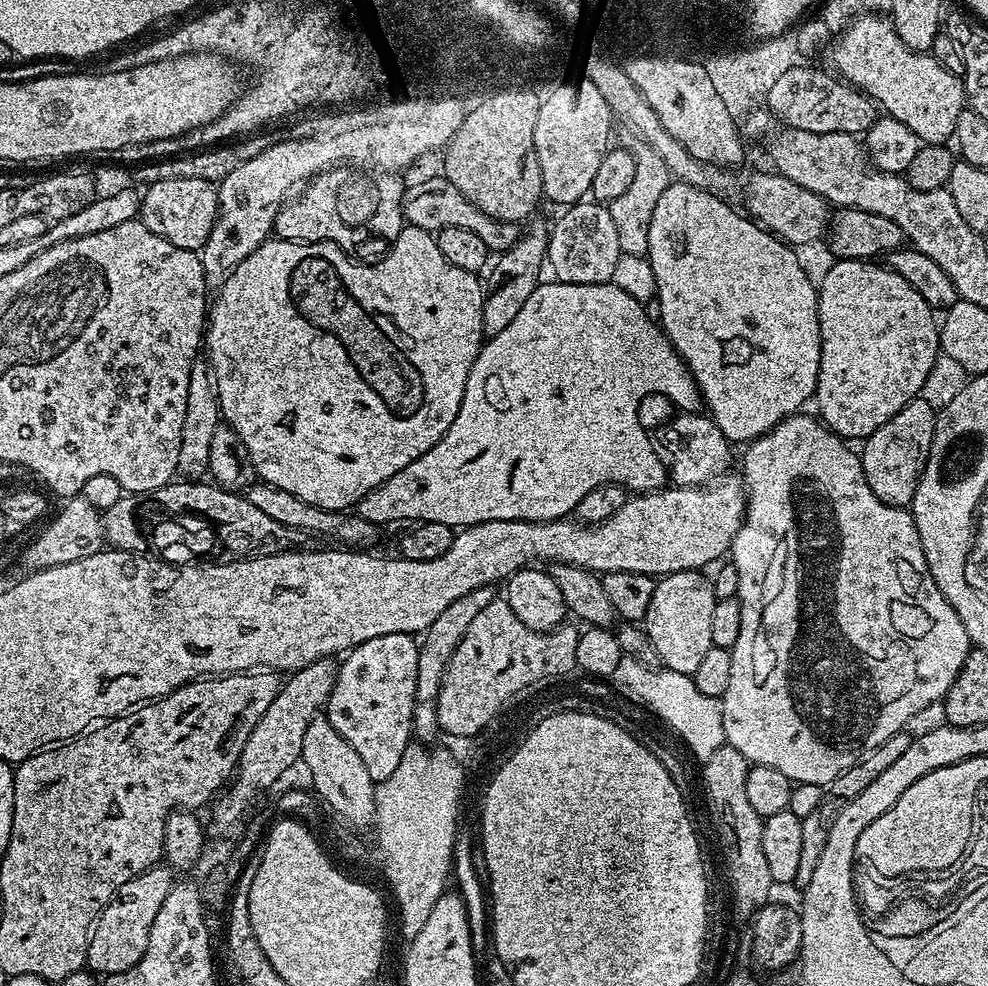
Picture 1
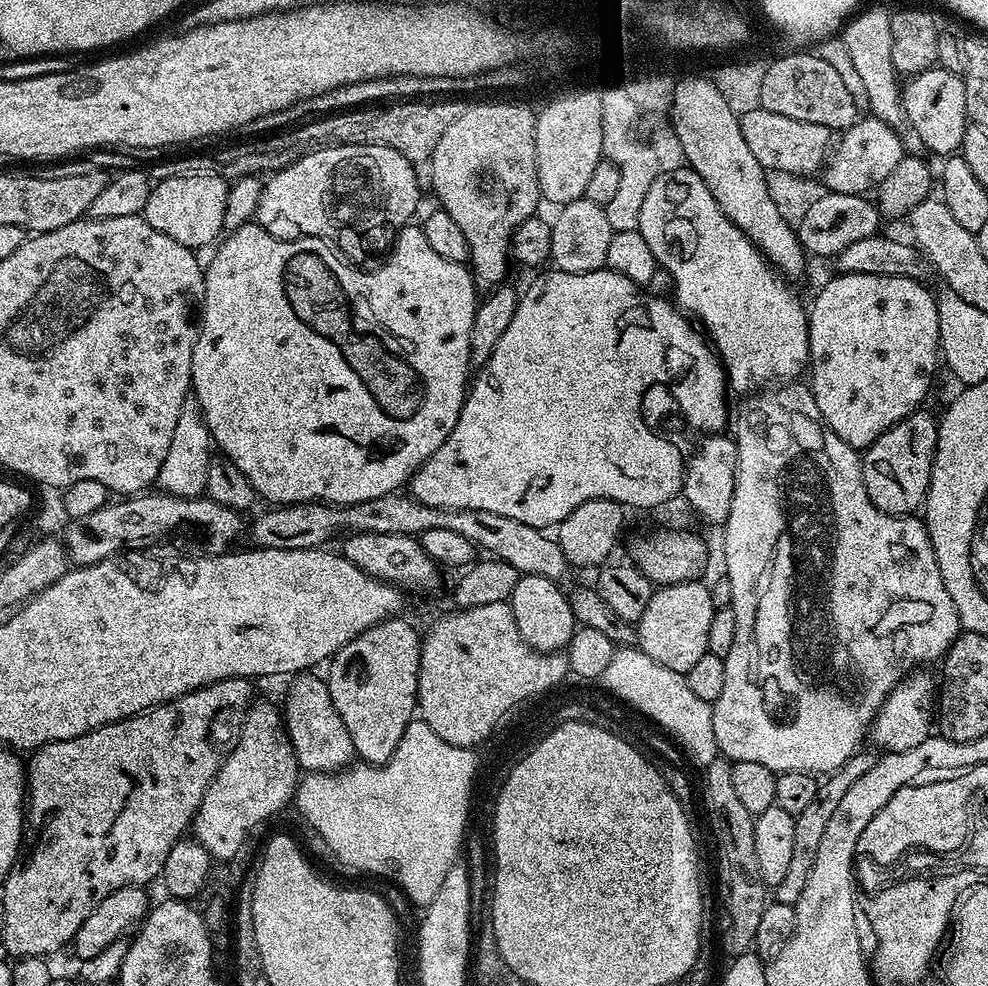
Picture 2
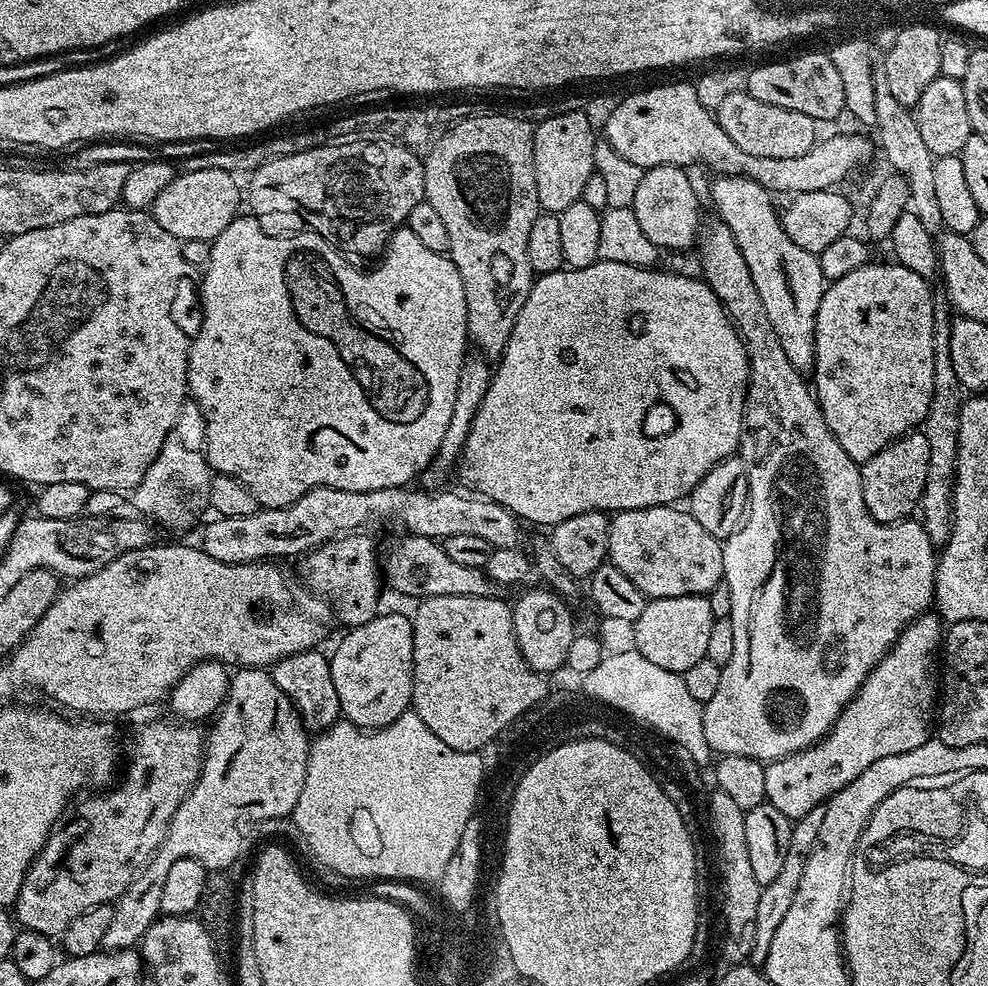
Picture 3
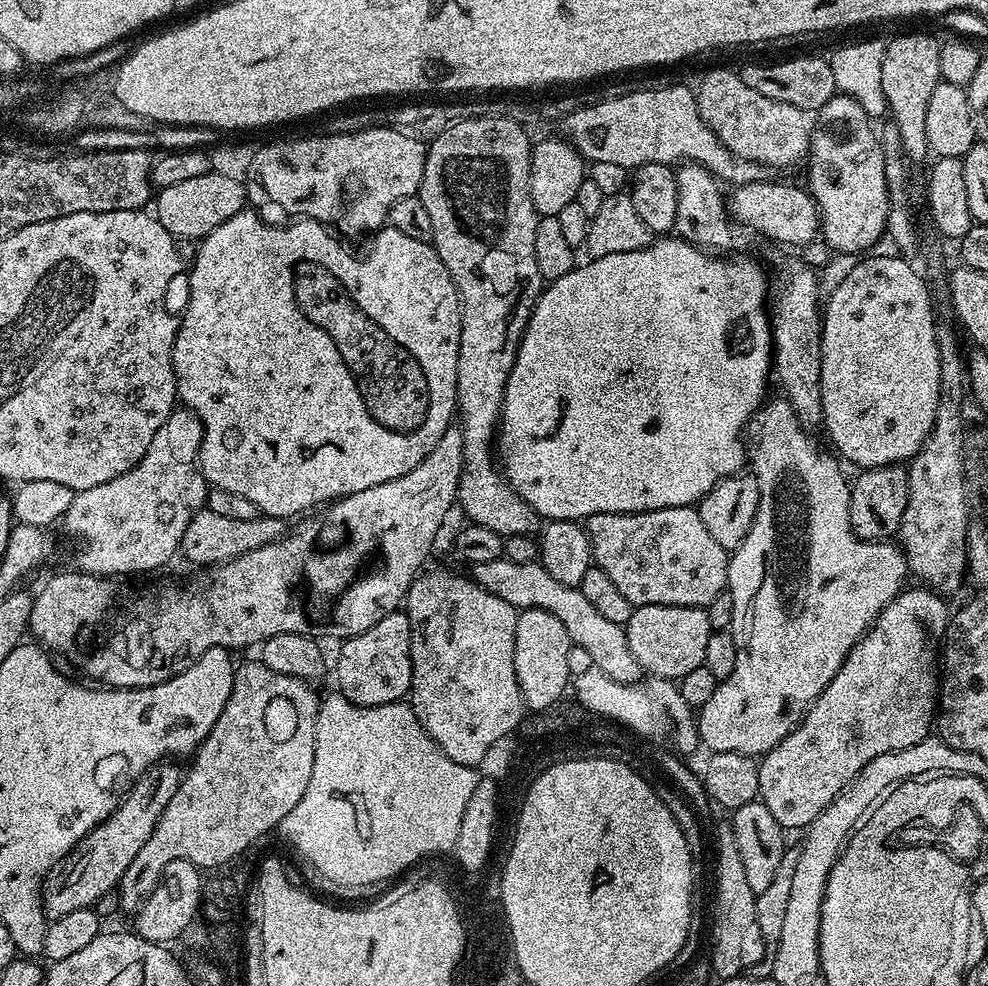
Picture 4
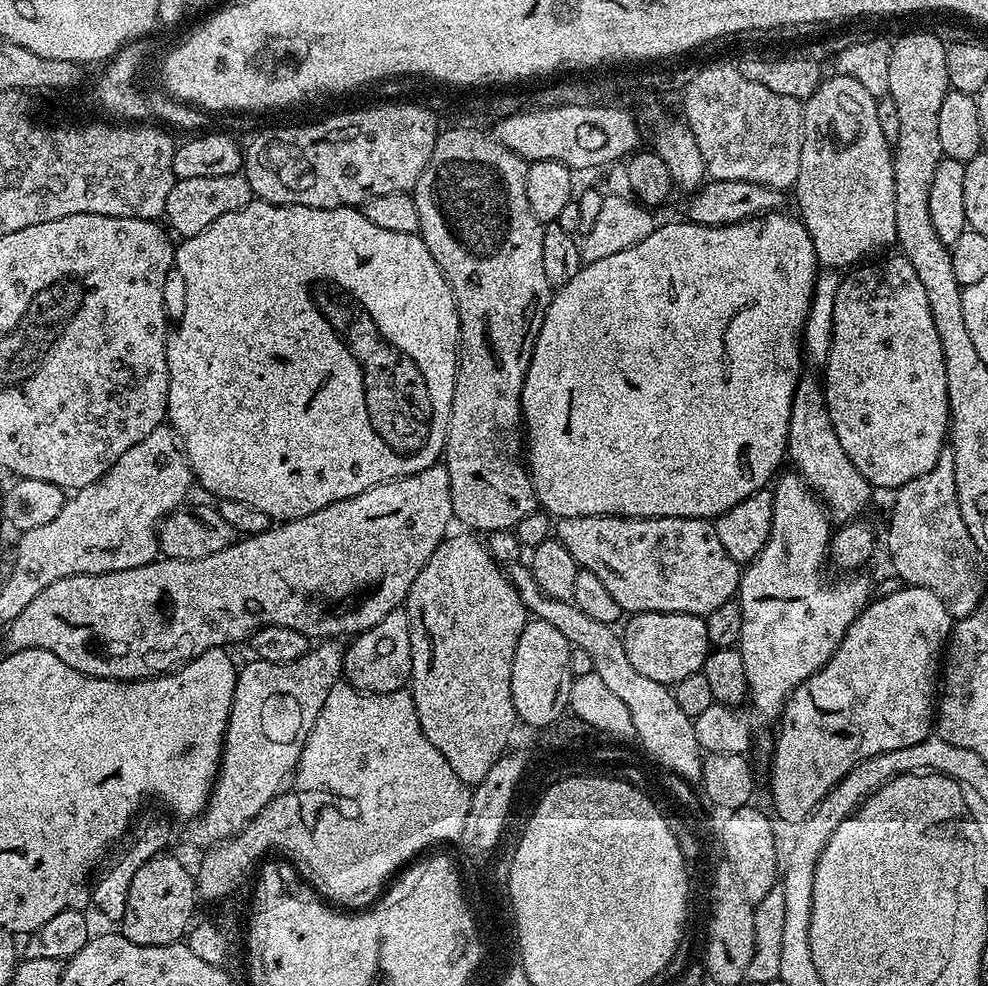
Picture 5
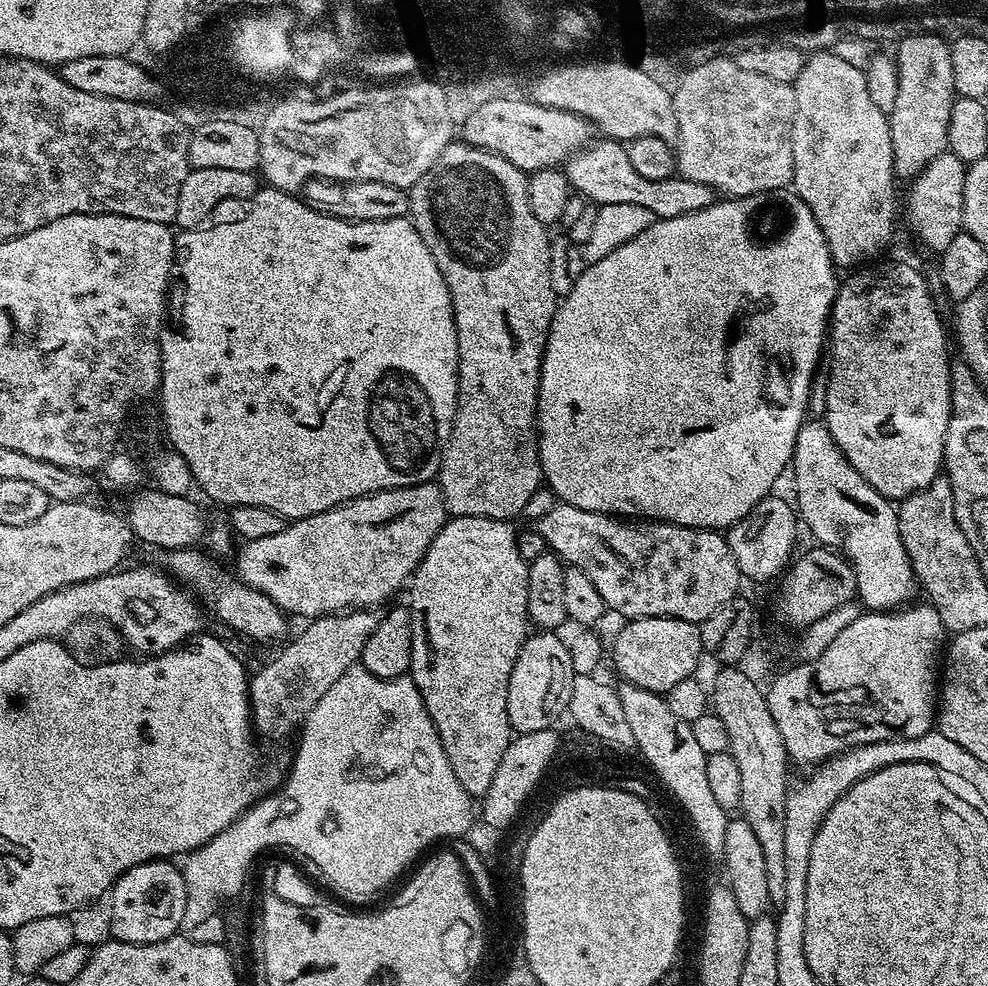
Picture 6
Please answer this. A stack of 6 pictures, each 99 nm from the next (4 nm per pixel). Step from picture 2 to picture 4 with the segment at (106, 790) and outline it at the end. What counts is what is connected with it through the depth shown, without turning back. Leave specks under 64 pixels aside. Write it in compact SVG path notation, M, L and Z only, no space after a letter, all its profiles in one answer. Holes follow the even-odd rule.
M157 762L150 765L129 788L128 795L112 811L110 818L84 836L64 857L42 893L44 914L49 921L62 918L62 914L70 914L74 910L99 905L99 900L119 885L122 874L126 874L138 850L146 846L146 838L154 834L154 826L160 820L162 810L166 810L170 798L174 798L178 790L182 772L172 764L175 763Z

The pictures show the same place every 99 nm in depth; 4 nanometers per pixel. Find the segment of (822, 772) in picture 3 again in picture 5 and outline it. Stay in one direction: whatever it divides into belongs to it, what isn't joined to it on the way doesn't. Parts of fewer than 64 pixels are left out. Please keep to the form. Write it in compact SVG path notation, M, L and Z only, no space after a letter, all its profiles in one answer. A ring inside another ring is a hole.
M900 586L897 592L888 592L885 596L877 595L875 599L860 611L854 622L846 630L842 642L834 654L810 678L803 680L788 696L784 703L784 711L778 717L780 723L780 737L774 740L774 747L770 753L772 759L772 808L777 821L785 820L791 826L803 824L804 819L816 809L818 802L830 794L830 790L842 777L858 762L866 758L874 758L890 750L902 750L902 746L914 746L922 742L934 732L934 713L938 707L938 677L942 672L942 653L946 648L946 641L954 623L953 616L946 610L942 598L925 588Z

